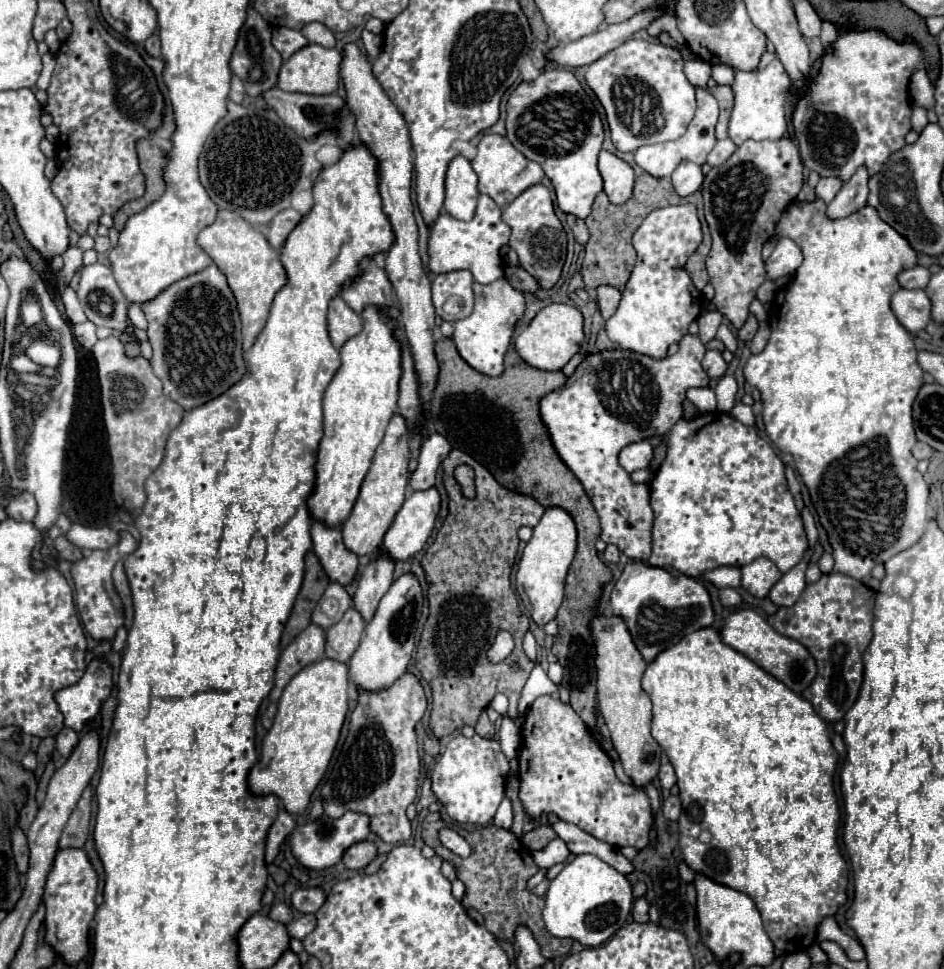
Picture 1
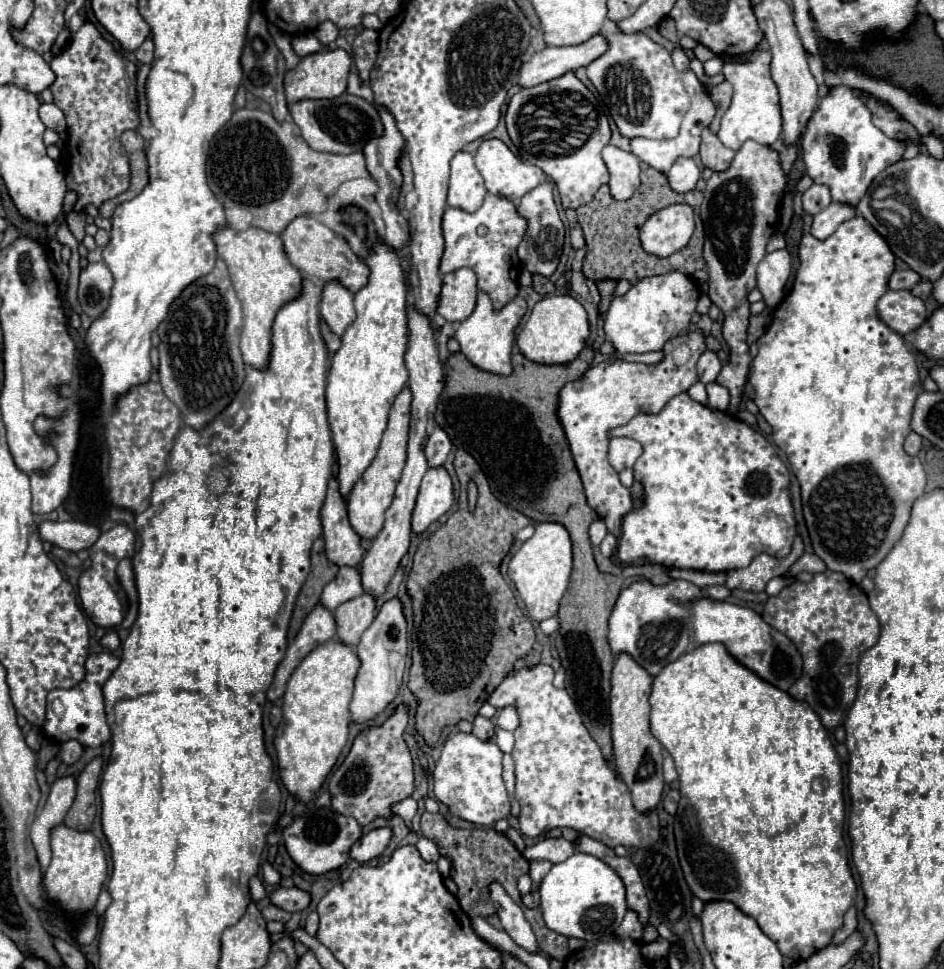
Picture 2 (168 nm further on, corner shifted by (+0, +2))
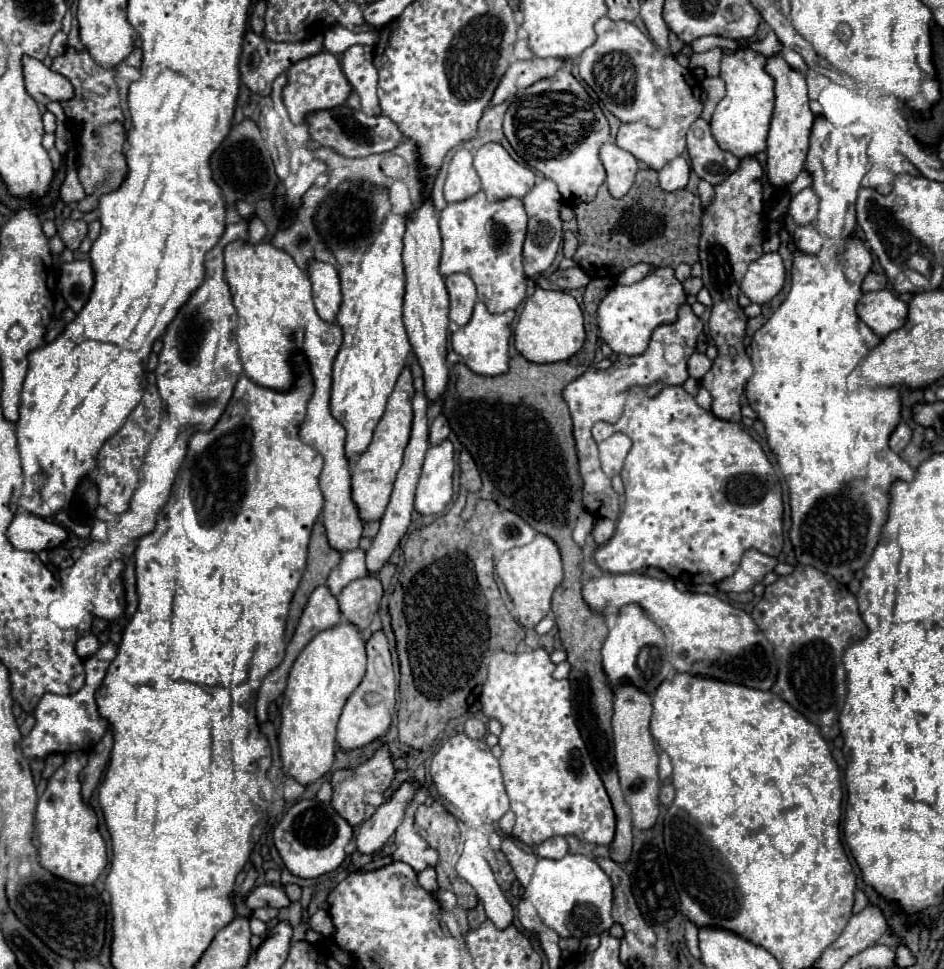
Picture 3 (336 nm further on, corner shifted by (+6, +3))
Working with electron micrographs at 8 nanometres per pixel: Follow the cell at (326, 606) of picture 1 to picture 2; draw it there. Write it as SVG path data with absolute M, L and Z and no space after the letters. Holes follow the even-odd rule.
M341 567L337 577L325 585L321 593L321 605L335 611L343 601L351 597L359 597L363 593L361 587L361 573L357 567Z

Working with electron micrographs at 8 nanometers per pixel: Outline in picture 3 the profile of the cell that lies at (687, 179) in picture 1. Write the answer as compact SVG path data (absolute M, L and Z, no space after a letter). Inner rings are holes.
M677 156L659 172L661 188L665 192L675 192L675 190L685 188L689 182L689 172L691 172L691 168L689 168L687 160L683 156Z

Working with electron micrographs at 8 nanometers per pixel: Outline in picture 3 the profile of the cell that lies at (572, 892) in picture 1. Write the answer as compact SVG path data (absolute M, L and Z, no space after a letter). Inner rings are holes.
M567 854L561 860L541 858L535 866L527 896L537 908L541 922L559 936L585 938L607 932L613 926L613 884L599 864L583 854Z

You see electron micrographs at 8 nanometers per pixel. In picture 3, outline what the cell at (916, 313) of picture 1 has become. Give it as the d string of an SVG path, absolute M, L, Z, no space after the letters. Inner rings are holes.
M877 290L863 294L857 304L857 314L877 336L883 338L905 324L909 308L891 290Z

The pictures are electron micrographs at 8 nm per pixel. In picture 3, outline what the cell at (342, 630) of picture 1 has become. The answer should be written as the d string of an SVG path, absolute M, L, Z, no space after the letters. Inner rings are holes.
M365 576L345 586L343 592L337 596L337 602L341 614L351 624L357 624L359 632L363 632L371 624L381 598L383 590L377 576Z

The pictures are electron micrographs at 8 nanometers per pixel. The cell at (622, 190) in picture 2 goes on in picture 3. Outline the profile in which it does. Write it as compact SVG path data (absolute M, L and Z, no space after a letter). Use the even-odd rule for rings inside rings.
M605 142L599 156L607 172L607 186L611 196L613 198L625 196L635 180L635 172L637 172L635 156L621 150L613 142Z

